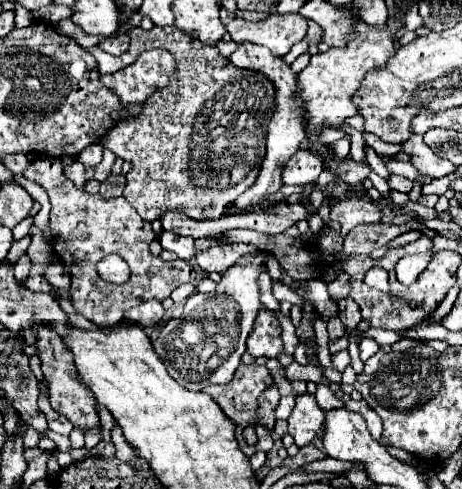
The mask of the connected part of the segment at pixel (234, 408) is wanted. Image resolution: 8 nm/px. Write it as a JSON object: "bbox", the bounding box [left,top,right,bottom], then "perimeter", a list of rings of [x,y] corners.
{"bbox":[202,363,270,457],"perimeter":[[[240,363],[234,377],[226,385],[208,385],[202,391],[208,393],[220,409],[226,413],[226,417],[236,423],[236,441],[240,443],[240,449],[246,457],[252,457],[256,453],[254,447],[248,447],[242,439],[242,429],[246,425],[256,423],[256,407],[258,407],[258,395],[270,385],[270,373],[264,365],[246,365]]]}

